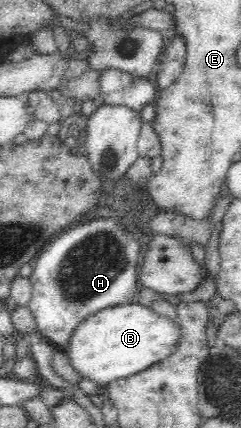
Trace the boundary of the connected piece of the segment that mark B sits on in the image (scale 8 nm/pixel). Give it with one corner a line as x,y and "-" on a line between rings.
132,301
130,304
112,306
100,309
96,313
90,313
72,329
66,345
60,345
56,348
66,356
71,367
82,379
88,379
90,382
105,388
112,381
141,373
146,367
166,359
176,349
178,341
180,341
180,325
178,322
160,316
151,307
142,306

